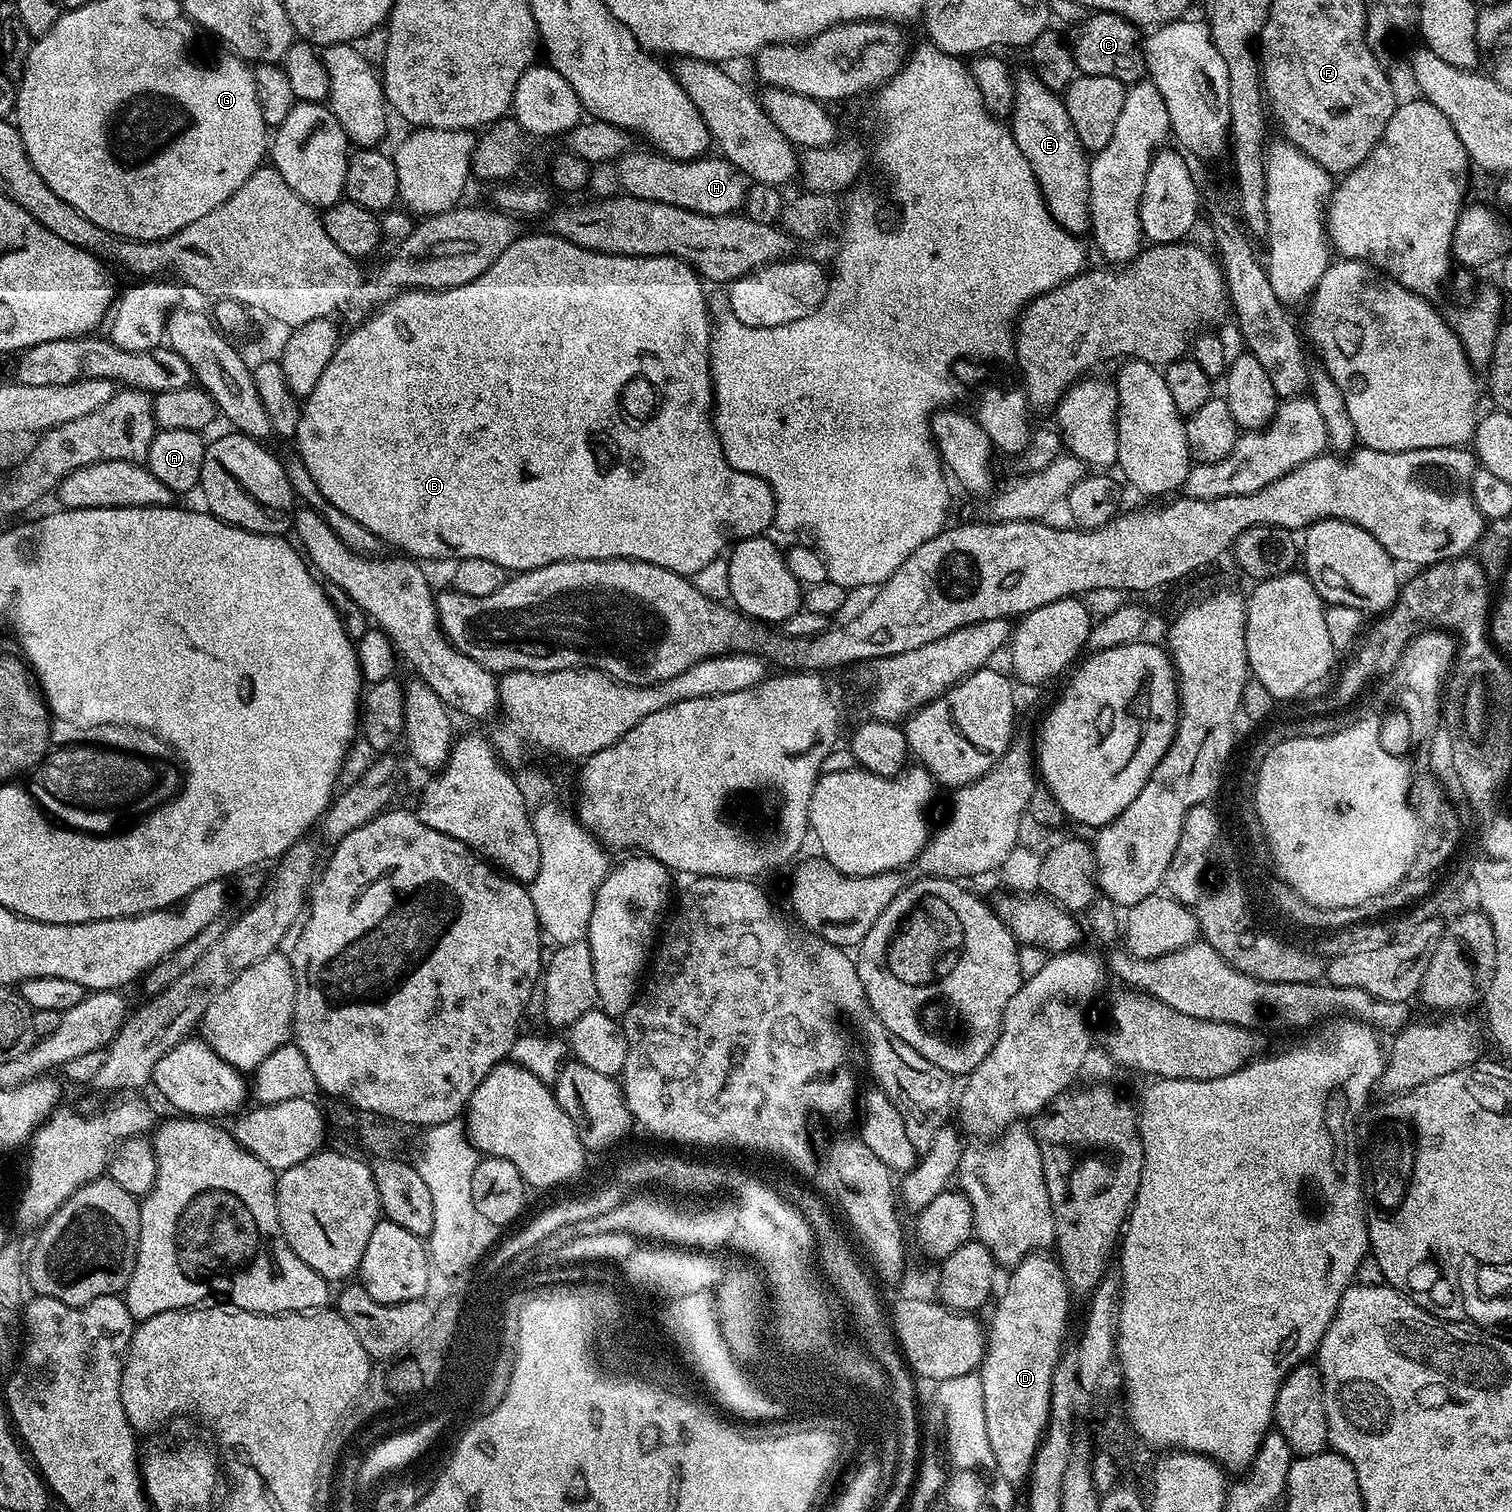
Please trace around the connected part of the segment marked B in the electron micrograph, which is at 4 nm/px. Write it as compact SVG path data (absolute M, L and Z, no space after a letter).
M555 234L548 236L521 235L509 248L502 250L502 254L485 272L474 282L466 282L457 288L441 288L429 290L427 288L413 288L400 292L393 300L388 301L383 308L372 313L367 320L357 323L356 328L348 337L346 335L339 341L336 353L330 358L329 364L318 378L317 385L302 404L298 430L294 443L298 451L298 458L310 470L310 478L314 478L314 486L326 498L330 506L352 518L359 525L366 527L370 532L382 540L388 548L397 548L397 553L417 561L424 560L452 560L459 562L466 559L482 558L489 562L496 562L498 566L507 569L509 573L519 574L529 572L542 566L550 566L554 562L563 560L641 560L654 566L662 566L666 570L678 573L679 576L695 577L695 572L708 568L720 556L720 551L729 545L735 546L741 540L749 540L755 536L765 535L773 527L776 519L776 499L772 488L754 474L746 474L734 470L726 462L722 442L716 433L714 419L714 401L712 399L712 375L708 365L708 351L712 341L712 313L710 311L709 297L704 297L705 281L701 279L695 268L684 260L673 256L607 256L604 252L591 252L574 242L564 240Z

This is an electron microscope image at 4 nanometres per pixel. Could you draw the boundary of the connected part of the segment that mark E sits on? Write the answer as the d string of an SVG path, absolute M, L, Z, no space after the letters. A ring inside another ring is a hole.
M1031 70L1020 73L1017 71L1014 79L1015 96L1010 113L1014 142L1018 142L1022 158L1026 158L1026 162L1030 162L1030 170L1034 170L1034 178L1038 182L1050 215L1067 232L1087 233L1092 222L1089 153L1081 146L1078 134L1074 130L1074 122L1070 122L1070 114L1057 93L1042 86L1036 73Z

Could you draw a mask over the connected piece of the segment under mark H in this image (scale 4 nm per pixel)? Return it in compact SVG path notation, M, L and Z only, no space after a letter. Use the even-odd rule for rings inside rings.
M629 150L615 161L616 180L629 196L650 202L662 202L678 206L682 210L694 210L707 216L730 216L744 207L744 195L749 185L743 172L723 158L708 160L672 160L655 150L636 152Z

